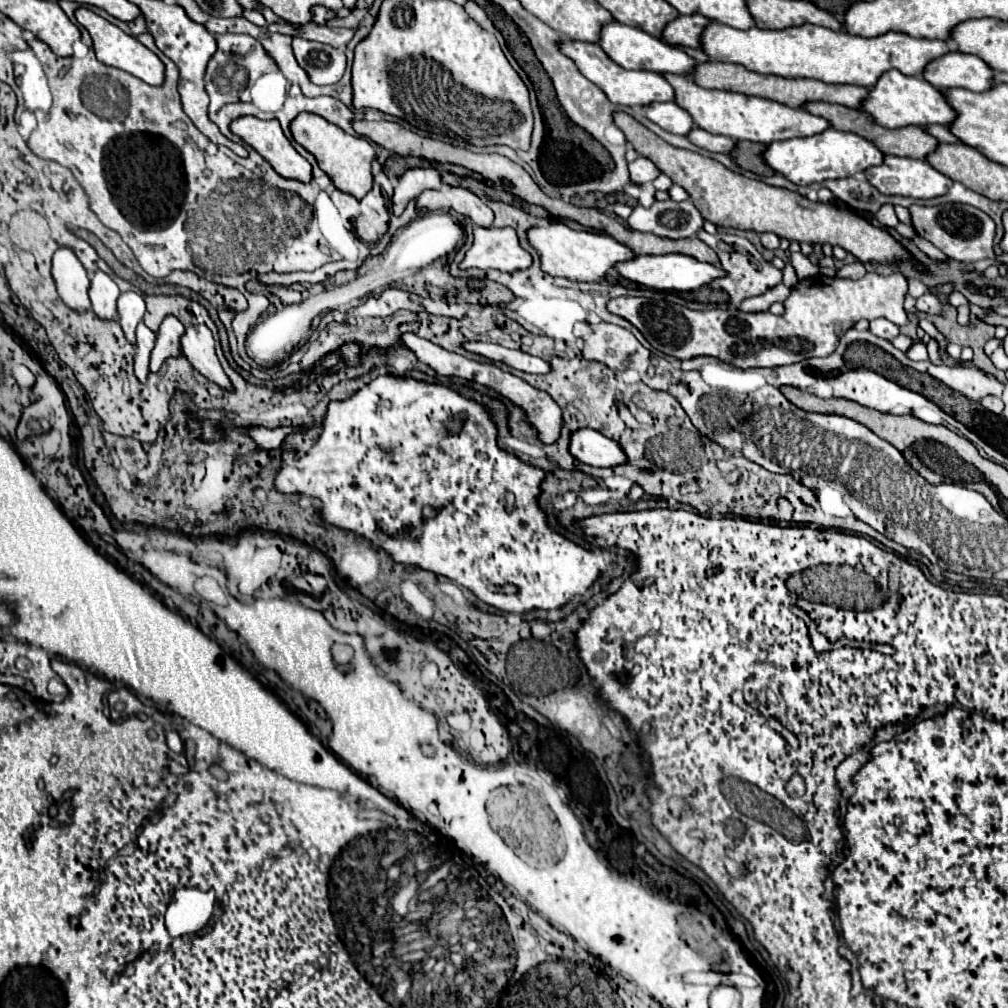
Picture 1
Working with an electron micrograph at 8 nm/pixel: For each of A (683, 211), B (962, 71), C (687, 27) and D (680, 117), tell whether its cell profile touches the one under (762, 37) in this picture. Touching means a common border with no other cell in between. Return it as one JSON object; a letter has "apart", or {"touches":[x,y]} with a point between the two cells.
{"A":"apart","B":{"touches":[933,59]},"C":{"touches":[700,34]},"D":"apart"}

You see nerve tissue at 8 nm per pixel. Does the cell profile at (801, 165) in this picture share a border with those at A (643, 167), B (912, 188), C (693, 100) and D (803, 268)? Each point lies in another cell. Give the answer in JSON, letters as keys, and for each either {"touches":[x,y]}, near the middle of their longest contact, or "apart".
{"A":"apart","B":{"touches":[875,166]},"C":{"touches":[797,137]},"D":"apart"}

